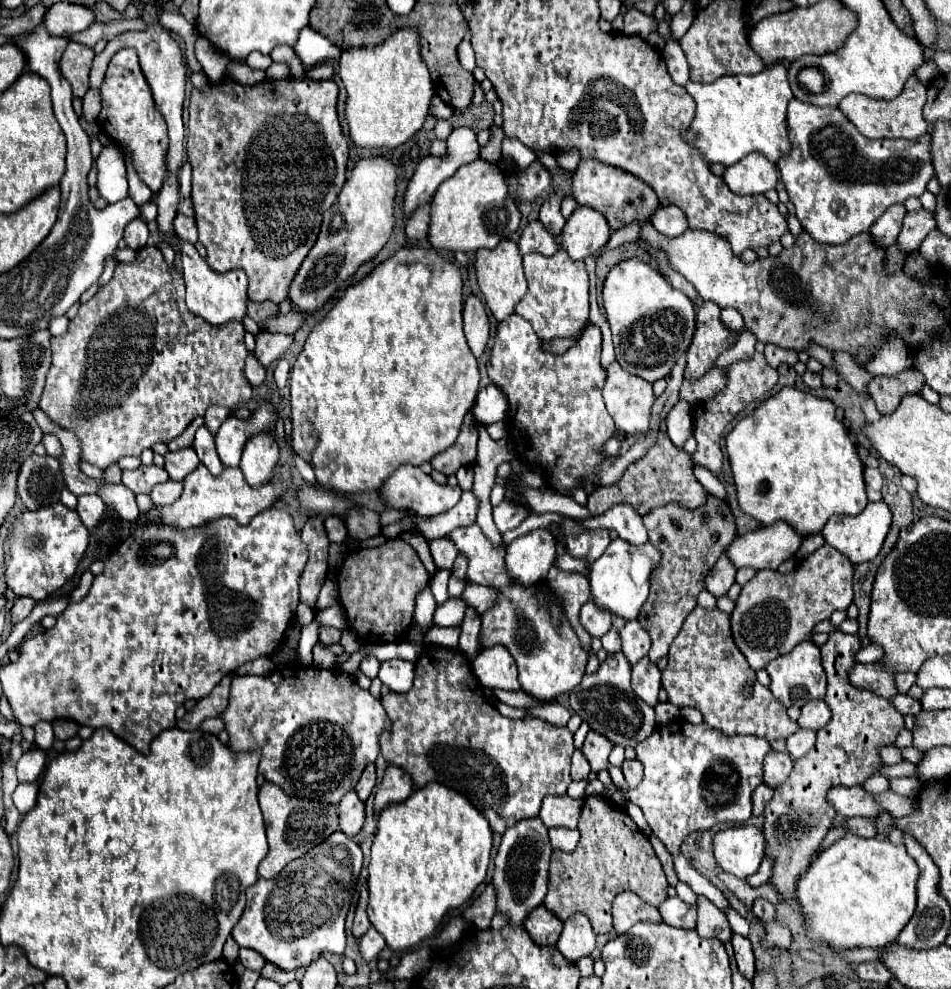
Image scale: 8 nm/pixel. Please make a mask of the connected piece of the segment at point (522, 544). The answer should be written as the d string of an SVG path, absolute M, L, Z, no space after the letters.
M548 529L526 533L506 545L506 571L522 585L544 583L556 559L556 541Z

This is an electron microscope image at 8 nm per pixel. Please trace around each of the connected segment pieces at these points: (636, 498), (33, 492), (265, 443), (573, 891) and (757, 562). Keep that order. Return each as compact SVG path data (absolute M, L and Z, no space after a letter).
M660 433L656 445L642 459L632 463L616 485L592 491L592 495L588 497L588 509L594 515L602 515L608 509L624 503L632 505L632 509L636 509L640 515L646 515L650 509L662 507L672 499L698 499L698 505L702 505L706 501L706 489L692 475L690 455L686 451L676 449L666 433Z
M32 455L22 463L18 475L18 495L30 511L58 503L62 489L62 475L54 457Z
M260 433L248 439L242 451L240 469L252 487L268 483L278 469L278 443L270 433Z
M602 795L584 799L582 815L578 823L580 843L572 853L554 851L550 859L550 883L544 907L560 921L566 921L574 913L584 913L596 935L612 931L612 901L618 893L632 891L646 903L660 907L668 899L668 881L662 865L648 843L646 835L630 819L630 815L612 805Z
M778 521L770 527L760 527L756 531L736 537L724 549L724 555L732 559L734 569L778 569L782 561L790 559L798 551L800 543L802 537L794 533L794 529L788 527L788 523Z

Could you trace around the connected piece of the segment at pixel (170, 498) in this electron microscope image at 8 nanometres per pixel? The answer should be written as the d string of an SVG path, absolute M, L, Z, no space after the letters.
M166 481L166 483L160 483L152 489L150 497L152 497L152 503L154 505L172 505L182 493L182 483L178 481Z

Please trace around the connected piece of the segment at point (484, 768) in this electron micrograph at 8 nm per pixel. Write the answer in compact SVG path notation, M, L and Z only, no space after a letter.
M424 645L424 649L420 651L418 655L418 661L416 661L416 677L414 677L414 685L408 693L386 693L380 697L390 721L392 721L392 729L390 731L384 731L380 735L380 751L382 751L382 757L386 759L386 763L390 765L396 765L396 767L402 767L410 777L412 777L412 783L416 787L424 787L428 783L440 783L440 785L446 785L458 793L462 793L490 823L490 829L494 833L504 833L508 827L512 827L514 823L518 823L520 819L528 819L528 817L536 817L538 811L540 811L540 805L542 805L542 799L546 795L566 795L566 789L570 785L570 757L574 753L574 743L572 743L572 733L566 729L566 727L556 727L552 725L550 721L544 721L540 717L526 717L526 719L510 719L510 717L504 717L498 713L498 709L484 697L484 691L480 687L480 683L476 681L474 673L472 673L472 667L470 667L470 661L464 657L462 651L458 649L444 649L440 645Z

